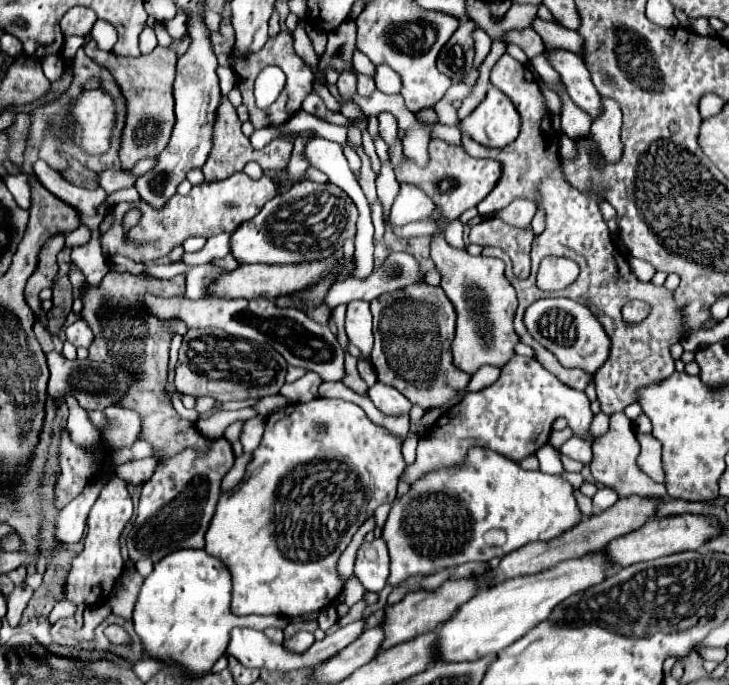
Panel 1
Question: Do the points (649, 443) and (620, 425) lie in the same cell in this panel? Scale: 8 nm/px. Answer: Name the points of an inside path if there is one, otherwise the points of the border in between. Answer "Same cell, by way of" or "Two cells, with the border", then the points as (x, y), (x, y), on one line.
Two cells, with the border (637, 432), (636, 435), (641, 447), (637, 458), (640, 469), (656, 483), (666, 484)

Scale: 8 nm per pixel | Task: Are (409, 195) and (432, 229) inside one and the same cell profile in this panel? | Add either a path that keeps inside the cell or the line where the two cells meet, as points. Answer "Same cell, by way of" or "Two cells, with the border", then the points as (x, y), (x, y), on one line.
Two cells, with the border (389, 215), (390, 223), (396, 226), (405, 226), (413, 222), (421, 222), (423, 220), (429, 219)

